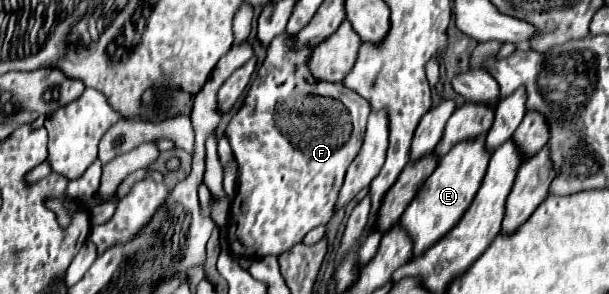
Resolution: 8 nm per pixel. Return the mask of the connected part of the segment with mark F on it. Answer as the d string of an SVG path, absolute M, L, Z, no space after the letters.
M278 35L278 39L268 47L266 59L258 69L242 107L236 111L224 133L240 169L238 193L230 203L226 223L228 243L238 259L280 255L300 243L310 229L326 225L334 215L334 203L344 181L344 173L362 149L362 133L366 131L370 105L344 85L320 83L318 87L318 81L314 83L306 67L310 51L312 49L292 51L288 35Z

